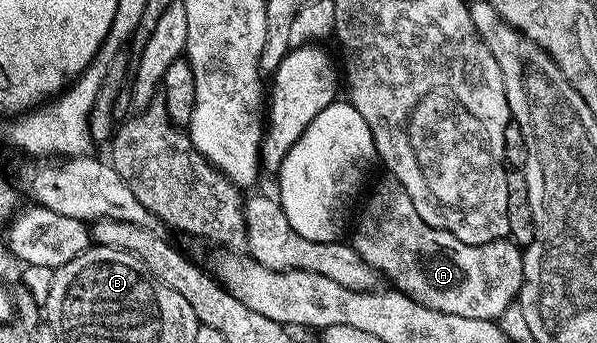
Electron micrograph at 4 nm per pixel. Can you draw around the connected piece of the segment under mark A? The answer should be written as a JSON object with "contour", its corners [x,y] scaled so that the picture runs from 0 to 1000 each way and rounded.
{"contour":[[[658,516],[628,551],[600,638],[600,665],[590,694],[593,732],[635,805],[655,813],[658,834],[678,860],[693,872],[717,901],[735,904],[737,913],[760,913],[781,927],[811,927],[839,933],[841,915],[868,869],[868,845],[874,828],[874,732],[866,708],[853,694],[832,697],[811,714],[784,714],[757,679],[744,668],[730,668],[697,621],[697,598],[683,574],[683,563]]]}

